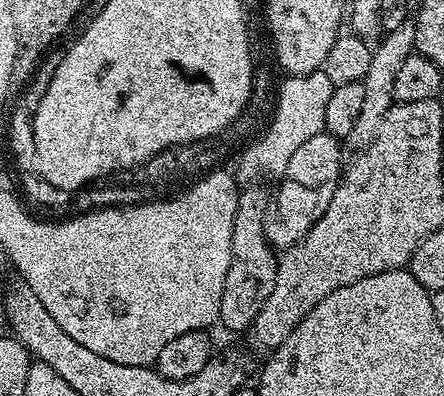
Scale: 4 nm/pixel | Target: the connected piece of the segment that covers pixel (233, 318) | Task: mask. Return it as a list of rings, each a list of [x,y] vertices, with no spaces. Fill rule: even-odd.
[[[246,186],[238,193],[238,205],[232,226],[232,258],[228,274],[224,278],[224,290],[220,294],[218,320],[230,332],[245,333],[253,324],[260,306],[268,302],[272,286],[276,286],[276,270],[279,257],[265,236],[265,216],[268,194],[262,186]]]

